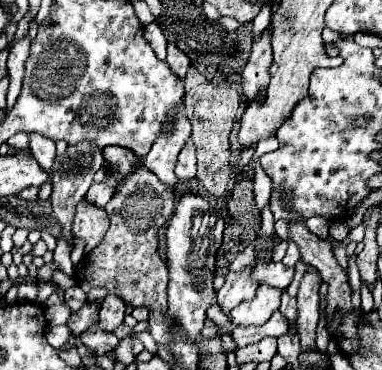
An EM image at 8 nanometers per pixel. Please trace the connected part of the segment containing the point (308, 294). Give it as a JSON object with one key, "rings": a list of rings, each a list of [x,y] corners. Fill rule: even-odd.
{"rings":[[[307,265],[307,271],[299,283],[297,293],[297,327],[303,351],[317,351],[315,329],[319,323],[319,287],[321,287],[319,271]]]}

